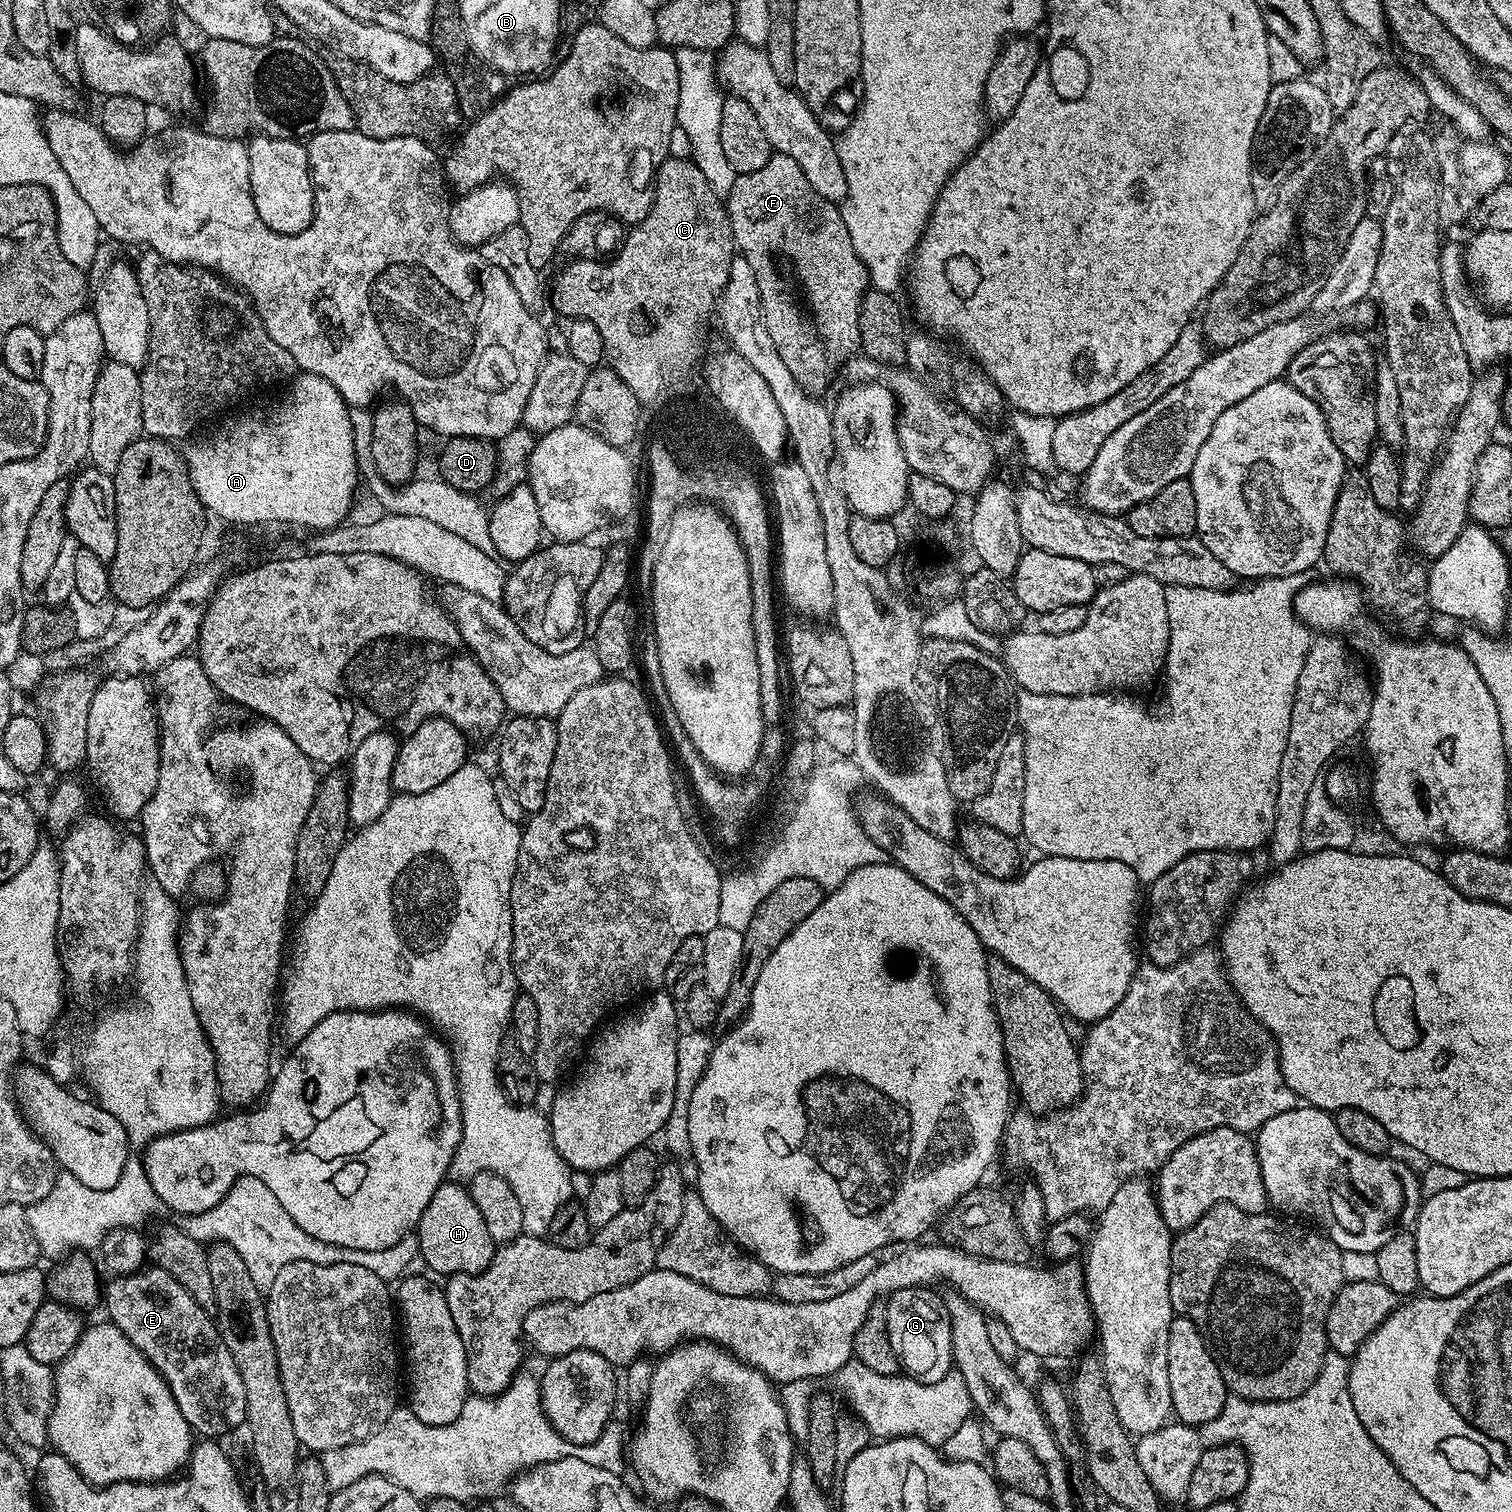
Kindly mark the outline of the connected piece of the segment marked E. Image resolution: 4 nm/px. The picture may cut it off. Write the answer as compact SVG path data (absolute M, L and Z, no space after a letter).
M145 1266L139 1272L125 1276L112 1276L102 1288L102 1308L108 1311L107 1319L130 1338L134 1346L150 1363L160 1371L162 1378L170 1386L182 1416L200 1438L224 1438L239 1423L247 1421L246 1386L242 1386L242 1374L238 1374L238 1366L234 1366L234 1358L230 1358L230 1350L220 1337L216 1321L209 1309L198 1306L194 1298L190 1298L190 1290L174 1278L166 1270L155 1266Z

